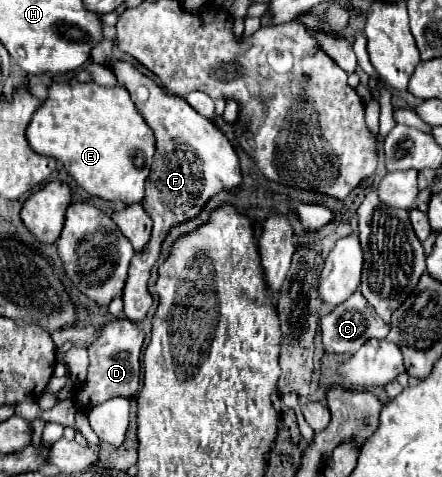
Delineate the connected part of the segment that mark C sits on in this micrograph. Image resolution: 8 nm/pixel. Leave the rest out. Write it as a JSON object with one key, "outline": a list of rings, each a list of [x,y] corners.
{"outline":[[[357,290],[353,296],[349,296],[343,304],[339,304],[333,312],[321,318],[321,332],[323,332],[323,346],[331,348],[337,354],[355,354],[367,340],[371,338],[385,338],[389,332],[389,324],[385,324],[377,312],[367,304],[363,294]]]}

